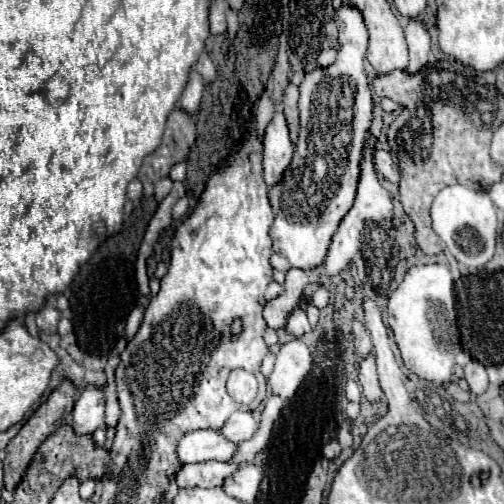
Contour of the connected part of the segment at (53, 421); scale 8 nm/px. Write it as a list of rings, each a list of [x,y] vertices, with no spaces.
[[[61,380],[59,386],[51,392],[51,396],[33,412],[33,416],[23,424],[23,428],[17,432],[17,436],[13,440],[9,440],[7,444],[7,456],[3,460],[5,464],[5,488],[7,490],[13,490],[19,482],[21,482],[21,476],[27,468],[27,464],[31,462],[33,454],[37,452],[37,448],[41,446],[41,442],[57,430],[57,420],[63,420],[65,418],[65,410],[73,410],[73,400],[75,400],[75,394],[77,394],[77,388],[71,380]]]

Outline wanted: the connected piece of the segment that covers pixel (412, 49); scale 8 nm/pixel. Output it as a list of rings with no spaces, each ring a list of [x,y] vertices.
[[[409,20],[409,24],[405,26],[405,38],[409,44],[409,66],[405,70],[417,72],[429,62],[429,34],[421,22]]]

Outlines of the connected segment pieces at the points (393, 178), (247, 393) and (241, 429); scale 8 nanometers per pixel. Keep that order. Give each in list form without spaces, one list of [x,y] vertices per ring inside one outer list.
[[[375,150],[375,168],[389,182],[393,182],[393,184],[399,182],[399,166],[393,162],[393,158],[389,156],[389,152]]]
[[[233,370],[227,378],[227,392],[239,404],[249,404],[257,396],[257,380],[251,372]]]
[[[237,410],[235,414],[231,414],[231,418],[225,422],[225,426],[221,428],[221,432],[233,440],[233,442],[243,442],[249,440],[255,432],[257,432],[257,422],[253,418],[253,412],[249,410]]]

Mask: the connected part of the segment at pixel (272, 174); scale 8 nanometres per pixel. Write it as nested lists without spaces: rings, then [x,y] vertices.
[[[277,106],[277,112],[269,122],[269,126],[265,128],[263,136],[263,180],[267,188],[273,188],[273,184],[281,180],[283,172],[291,164],[293,152],[295,148],[289,140],[289,130],[283,110],[281,106]]]

